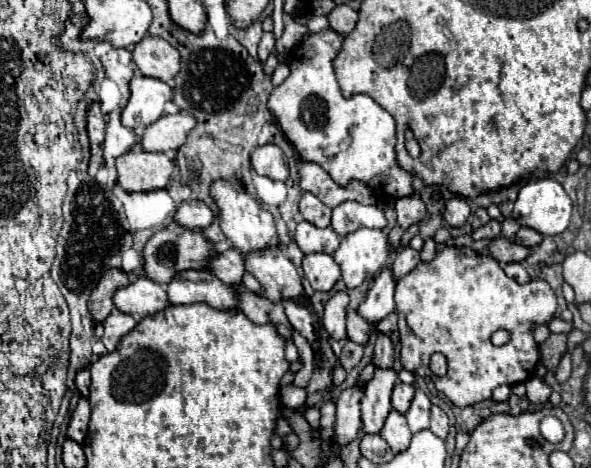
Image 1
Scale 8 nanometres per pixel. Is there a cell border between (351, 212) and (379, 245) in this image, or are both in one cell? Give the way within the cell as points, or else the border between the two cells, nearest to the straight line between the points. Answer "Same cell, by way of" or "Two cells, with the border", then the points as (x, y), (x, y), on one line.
Two cells, with the border (340, 238), (345, 237), (345, 235), (350, 235), (355, 231), (363, 230), (364, 228), (383, 230)

